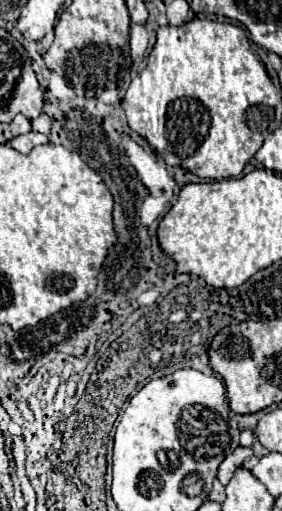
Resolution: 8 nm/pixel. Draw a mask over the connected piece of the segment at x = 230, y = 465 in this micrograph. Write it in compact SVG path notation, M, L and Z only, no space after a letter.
M239 446L237 450L233 450L233 452L221 462L221 466L219 466L219 472L217 472L219 482L225 486L225 484L233 478L235 470L237 470L239 466L243 466L243 462L245 462L247 458L251 458L251 456L253 456L253 450L251 450L251 448Z

